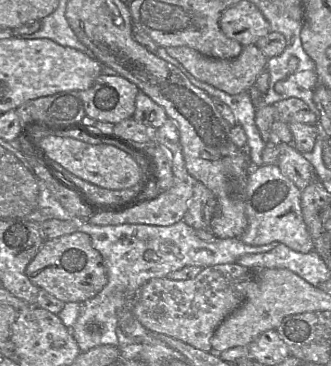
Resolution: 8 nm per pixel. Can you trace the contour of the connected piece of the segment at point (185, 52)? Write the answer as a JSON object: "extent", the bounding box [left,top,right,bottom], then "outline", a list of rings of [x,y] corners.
{"extent":[166,45,268,95],"outline":[[[256,45],[243,47],[242,52],[235,59],[207,57],[186,46],[167,47],[166,52],[181,63],[196,79],[231,95],[249,92],[254,87],[258,76],[266,69],[268,60]]]}

